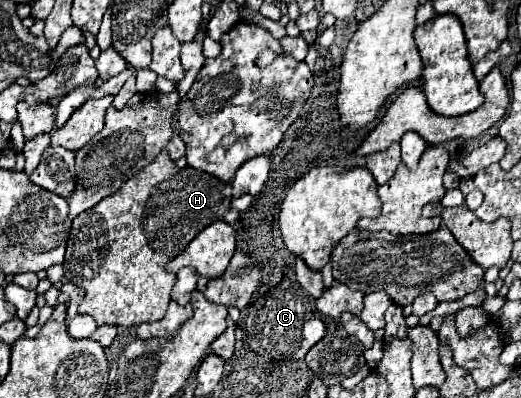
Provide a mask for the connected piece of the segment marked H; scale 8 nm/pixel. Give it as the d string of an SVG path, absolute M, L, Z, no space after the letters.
M162 150L152 164L140 170L134 178L126 180L118 192L98 202L94 210L82 212L78 218L74 218L66 246L66 260L62 266L64 276L86 292L82 304L78 306L78 314L92 316L98 326L140 326L144 322L164 318L172 286L176 284L176 276L166 274L166 264L176 258L198 232L202 232L212 222L222 220L230 208L230 202L230 184L218 182L218 178L190 166L178 168L166 150Z

